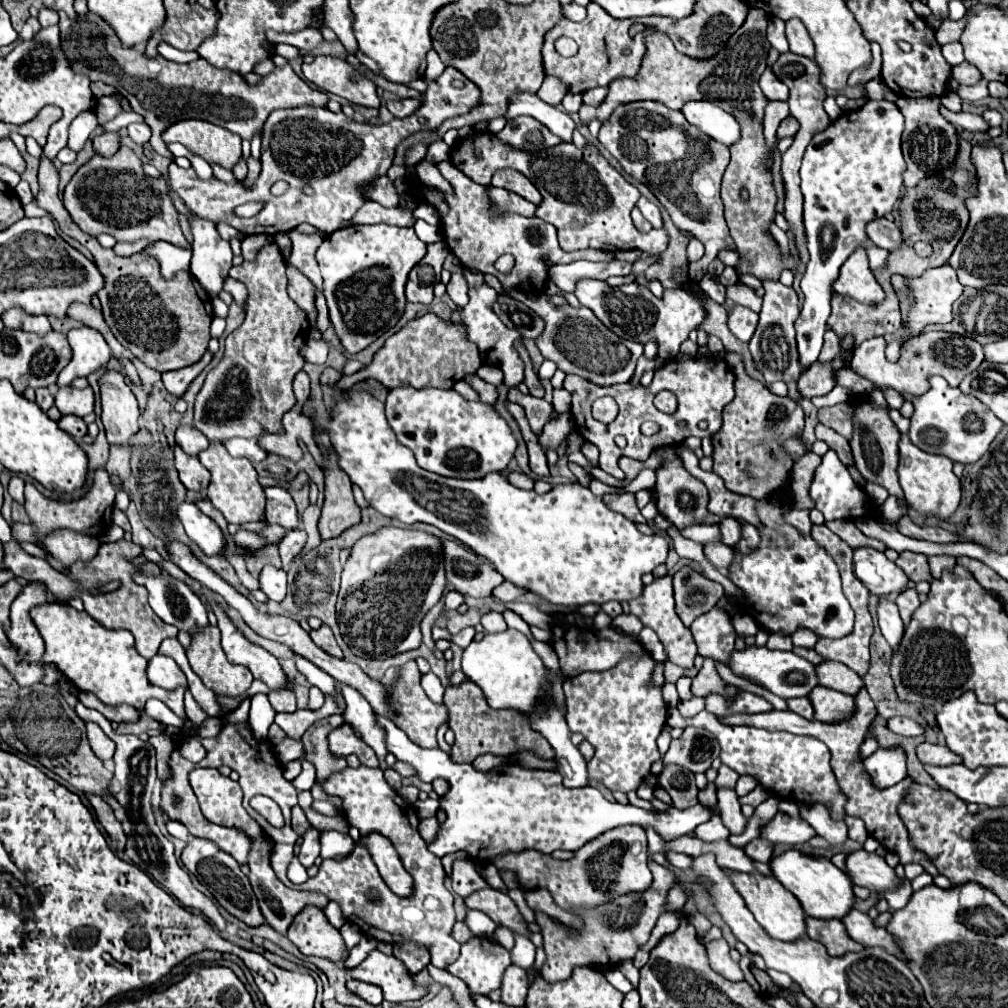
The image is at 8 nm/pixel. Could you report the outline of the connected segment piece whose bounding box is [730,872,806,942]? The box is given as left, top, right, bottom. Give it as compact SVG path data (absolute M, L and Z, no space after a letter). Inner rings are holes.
M732 872L730 874L732 884L736 886L736 890L744 896L744 902L748 906L748 910L754 914L756 922L772 936L784 942L794 942L796 938L802 938L806 934L806 912L800 904L800 900L786 890L776 878L770 876L762 876L760 872Z

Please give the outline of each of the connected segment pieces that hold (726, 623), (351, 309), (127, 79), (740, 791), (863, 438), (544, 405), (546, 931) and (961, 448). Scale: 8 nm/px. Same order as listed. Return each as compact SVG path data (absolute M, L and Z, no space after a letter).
M716 604L712 610L698 616L690 626L690 630L692 630L692 636L696 638L700 656L714 658L720 662L728 658L728 650L732 650L734 646L736 632L734 632L730 614L724 608Z
M384 223L374 225L352 225L340 228L324 238L320 248L316 250L316 260L320 264L320 272L324 278L324 296L330 310L332 326L346 352L356 354L368 348L374 340L378 340L384 332L388 332L402 318L406 310L406 280L412 266L420 262L426 254L426 244L416 236L412 226L398 228Z
M60 12L60 46L68 58L70 68L76 74L84 74L92 82L100 80L104 84L110 84L128 98L132 110L142 114L152 128L150 144L162 156L170 156L170 152L160 134L180 118L208 120L238 134L244 140L252 140L260 132L268 114L276 108L326 108L328 104L328 96L296 76L290 64L284 68L274 68L274 72L264 76L258 86L248 86L240 74L214 68L204 58L188 64L178 64L162 56L148 58L146 54L128 50L120 46L114 30L98 14L92 12L78 16L78 20L70 20L64 12Z
M740 776L735 786L735 791L738 796L744 796L748 794L750 790L754 790L758 786L756 778L750 778L750 776Z
M864 402L864 406L860 406L860 410L856 410L856 430L852 436L852 454L854 454L854 462L856 468L860 470L860 474L864 476L866 482L874 482L880 484L888 490L888 494L896 496L898 502L908 508L900 482L898 482L898 442L900 442L900 430L896 428L896 424L890 420L888 410L876 406L874 402Z
M510 388L508 392L508 400L510 402L518 402L524 406L526 410L526 418L530 422L530 428L534 434L542 434L546 422L552 418L554 414L554 406L550 402L546 402L544 398L536 398L532 394L522 394L518 388Z
M648 860L650 872L654 876L652 886L642 892L642 894L628 894L618 900L612 900L598 910L578 910L578 914L584 920L584 928L580 938L570 938L564 928L558 928L556 924L550 922L548 916L536 910L536 922L542 926L542 936L544 936L544 952L546 952L546 964L540 970L542 978L546 982L560 982L570 978L572 970L576 966L602 966L602 968L612 968L618 962L626 958L634 958L638 952L638 946L648 942L652 928L656 926L658 916L664 912L666 896L668 890L676 882L676 874L654 860Z
M932 376L928 382L930 390L926 394L910 398L916 408L910 418L910 440L920 450L928 450L928 454L942 454L960 464L974 464L988 452L994 438L1002 432L1004 422L996 418L996 414L992 414L992 410L988 410L988 406L984 406L978 398L952 388L944 378Z

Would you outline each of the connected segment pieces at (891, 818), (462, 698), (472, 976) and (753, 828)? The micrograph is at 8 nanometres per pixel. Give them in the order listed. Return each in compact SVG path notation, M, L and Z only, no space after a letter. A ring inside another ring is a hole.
M862 688L856 696L854 696L854 714L848 720L840 720L840 722L820 722L820 720L806 720L794 712L788 710L770 710L770 712L760 712L760 714L734 714L734 716L724 716L720 718L722 722L728 724L748 724L754 728L764 728L764 730L786 730L792 734L800 734L800 736L814 736L820 738L830 750L832 750L832 770L840 782L840 788L844 790L844 794L848 794L848 806L846 806L846 814L848 816L856 816L862 818L866 824L866 830L872 838L876 838L878 842L882 842L882 846L886 846L888 850L896 852L900 856L902 864L908 862L918 862L930 876L938 876L936 866L928 860L928 856L922 850L916 850L910 838L908 828L902 824L902 818L898 816L898 806L904 802L904 794L908 794L910 786L914 786L914 780L910 776L906 776L900 784L888 788L888 790L880 790L872 784L870 774L864 768L864 758L860 756L860 746L866 738L866 728L870 726L870 722L876 716L876 708L874 702L870 698L870 694L866 692L866 688Z
M464 680L462 684L450 684L444 690L444 706L450 714L450 728L456 734L456 742L452 746L452 760L454 762L472 762L476 756L482 754L496 754L496 756L512 756L518 752L534 752L540 758L554 760L554 750L542 734L530 728L528 714L520 714L518 710L494 710L484 700L484 692L472 680Z
M474 936L462 944L462 952L456 962L448 964L448 972L466 982L474 994L490 994L502 986L502 976L510 964L508 950L496 946L494 952L482 944L498 944L490 938Z
M768 798L764 800L758 808L755 808L754 814L748 820L748 828L741 835L730 835L728 840L737 847L744 847L748 842L760 836L760 828L772 820L772 816L778 812L778 800L776 798Z

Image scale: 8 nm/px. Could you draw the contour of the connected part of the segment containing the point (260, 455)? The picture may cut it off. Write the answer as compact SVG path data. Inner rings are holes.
M230 438L228 442L222 442L222 444L224 444L226 452L228 452L230 456L234 456L234 458L244 456L244 458L248 458L250 462L260 462L260 460L266 458L266 454L264 454L264 450L258 446L256 438Z

